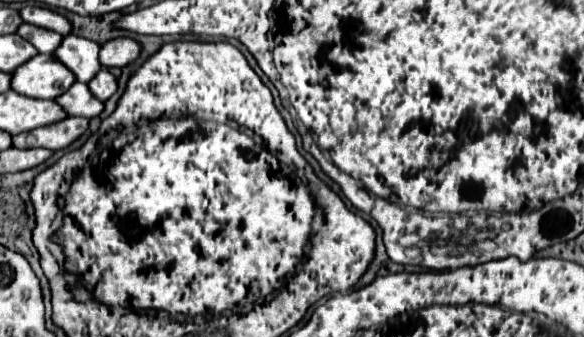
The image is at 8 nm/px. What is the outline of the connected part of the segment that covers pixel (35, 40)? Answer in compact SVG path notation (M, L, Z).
M21 24L17 28L17 34L21 38L25 38L27 42L31 42L41 54L51 54L51 50L61 44L61 36L57 32L53 32L53 30L41 30L41 28L29 26L29 24Z

